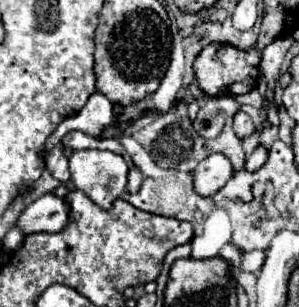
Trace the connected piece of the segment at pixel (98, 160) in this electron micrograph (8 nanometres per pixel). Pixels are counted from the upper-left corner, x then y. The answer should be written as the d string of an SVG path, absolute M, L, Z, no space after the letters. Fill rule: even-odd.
M84 149L74 151L70 157L70 179L100 209L110 209L124 193L126 177L126 161L112 151Z

